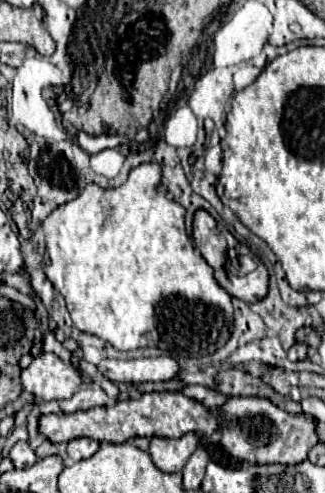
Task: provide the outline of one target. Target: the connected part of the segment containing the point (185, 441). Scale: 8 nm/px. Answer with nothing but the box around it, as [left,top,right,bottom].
[149,433,197,473]

